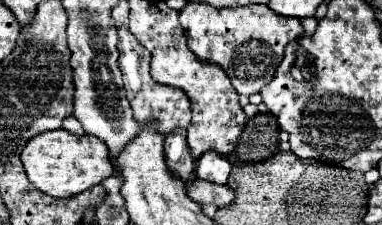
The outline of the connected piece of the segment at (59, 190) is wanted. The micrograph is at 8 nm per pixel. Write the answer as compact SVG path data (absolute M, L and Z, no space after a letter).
M50 130L42 132L28 140L22 154L22 164L28 180L54 198L70 198L76 196L96 184L100 184L106 176L112 174L112 164L108 160L106 144L102 140L94 140L94 136L74 136L66 130Z

